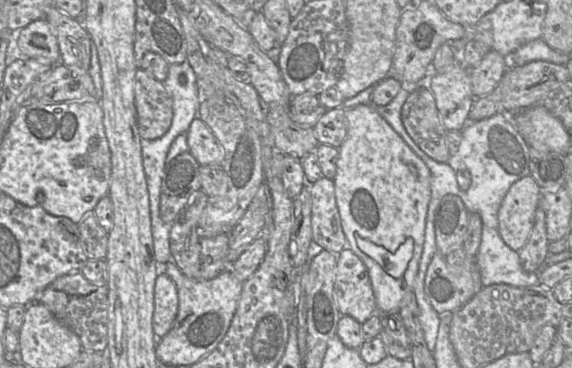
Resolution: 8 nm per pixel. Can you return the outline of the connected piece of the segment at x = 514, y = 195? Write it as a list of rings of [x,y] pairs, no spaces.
[[[525,176],[509,188],[498,212],[499,232],[504,242],[519,251],[526,244],[535,222],[543,190],[532,176]]]

